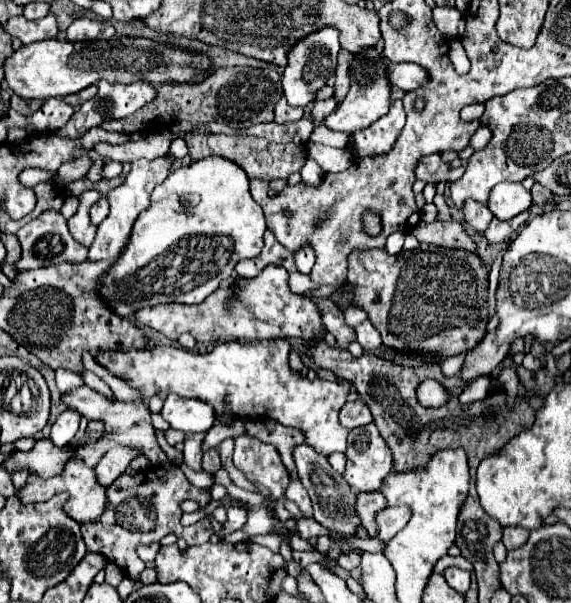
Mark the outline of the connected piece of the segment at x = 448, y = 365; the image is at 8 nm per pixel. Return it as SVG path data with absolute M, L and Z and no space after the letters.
M467 351L462 352L461 354L456 356L446 358L441 363L443 374L445 374L445 376L447 377L451 377L458 374L460 369L463 366L466 354L467 354Z

